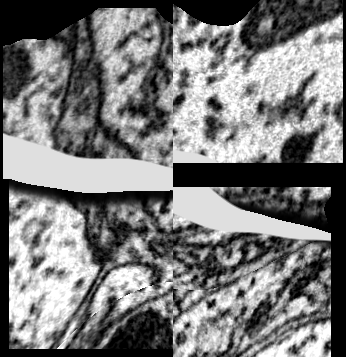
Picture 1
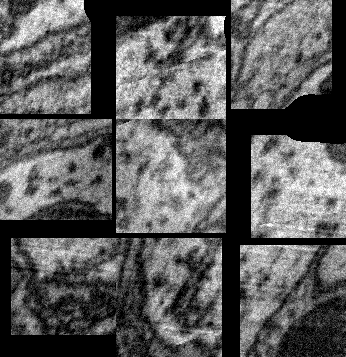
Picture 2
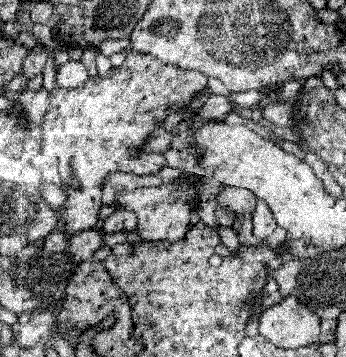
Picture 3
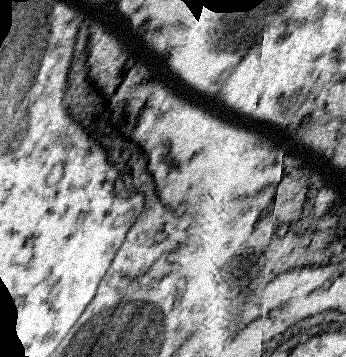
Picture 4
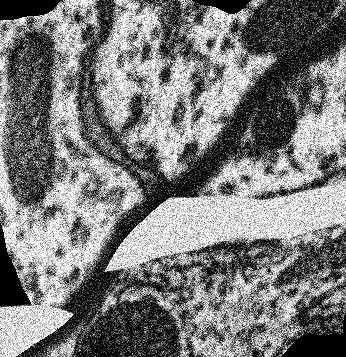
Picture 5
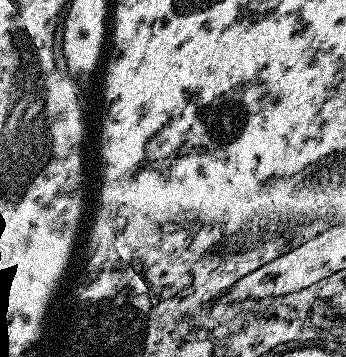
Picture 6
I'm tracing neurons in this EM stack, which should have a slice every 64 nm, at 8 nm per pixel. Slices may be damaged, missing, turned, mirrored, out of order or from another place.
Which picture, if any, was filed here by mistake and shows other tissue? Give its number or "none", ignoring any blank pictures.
3

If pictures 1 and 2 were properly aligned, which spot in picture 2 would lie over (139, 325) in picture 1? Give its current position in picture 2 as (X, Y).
(326, 321)

